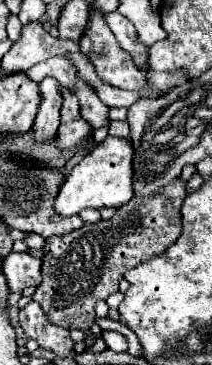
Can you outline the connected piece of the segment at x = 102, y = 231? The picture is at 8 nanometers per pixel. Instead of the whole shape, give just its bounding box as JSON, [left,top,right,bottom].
[32,176,186,330]

